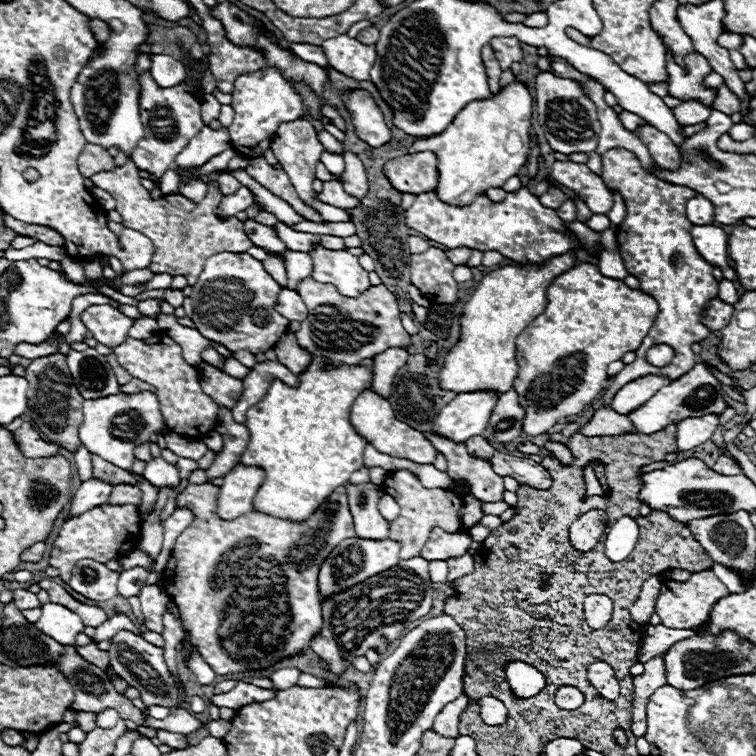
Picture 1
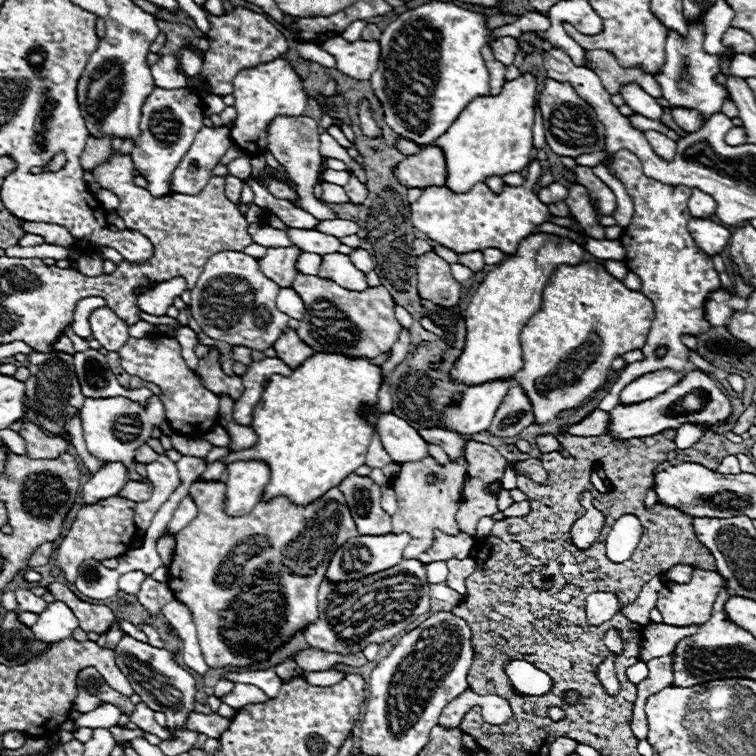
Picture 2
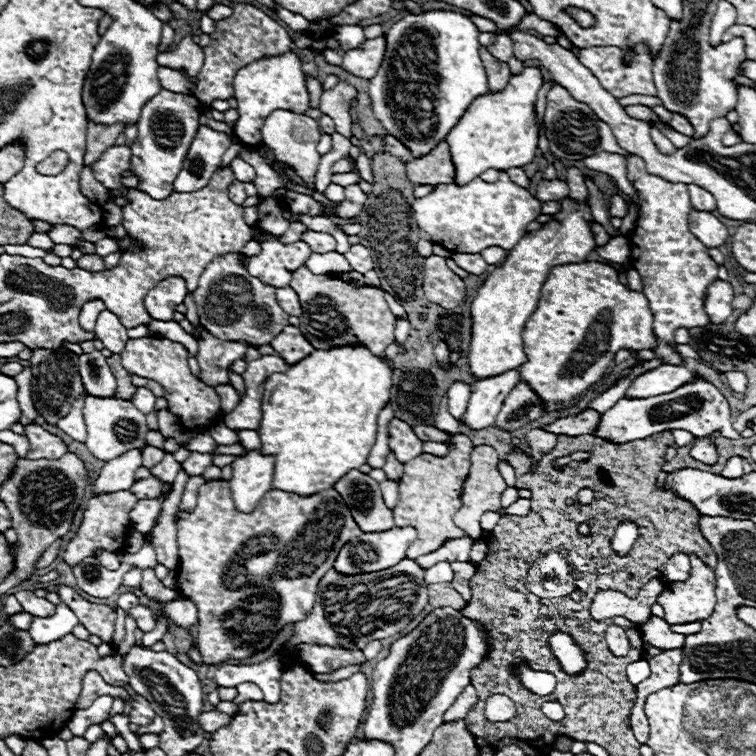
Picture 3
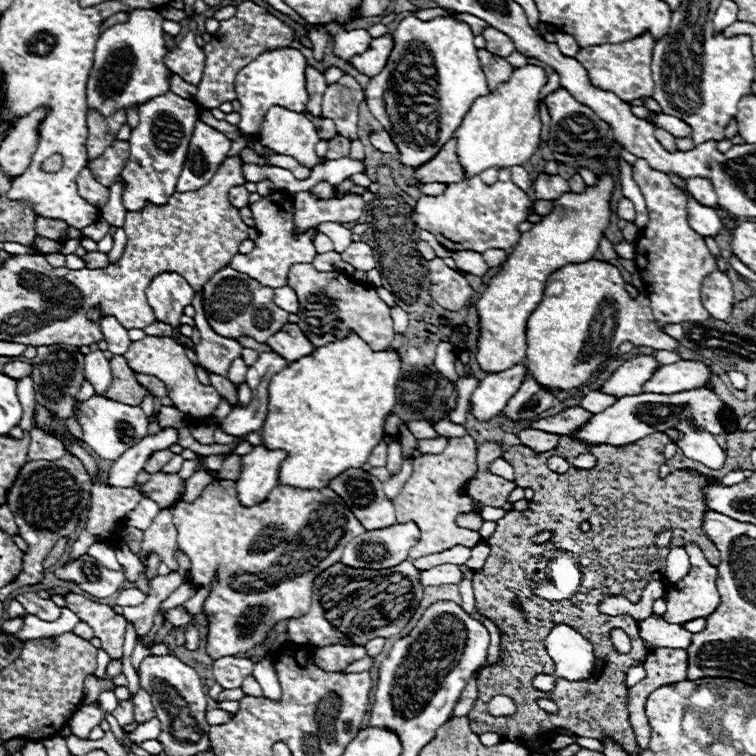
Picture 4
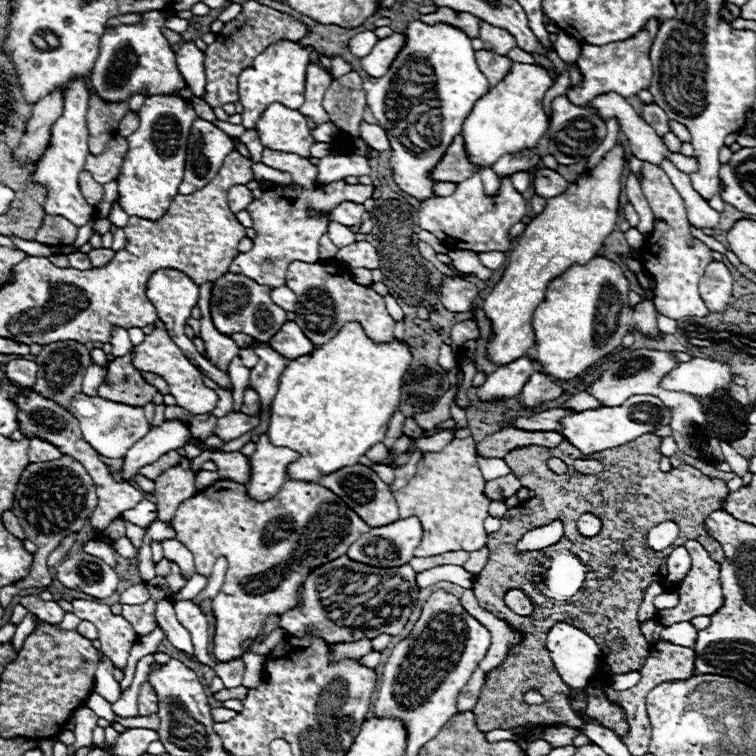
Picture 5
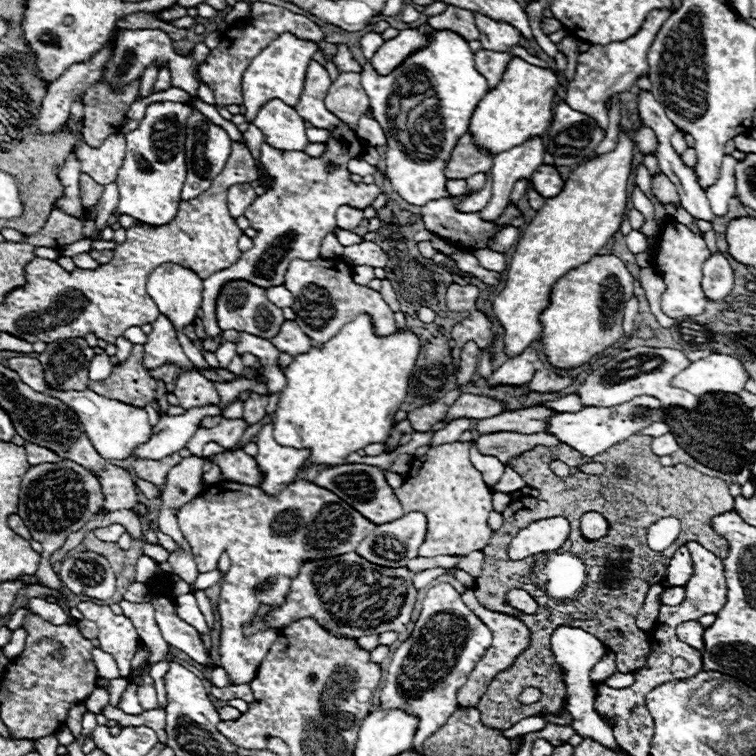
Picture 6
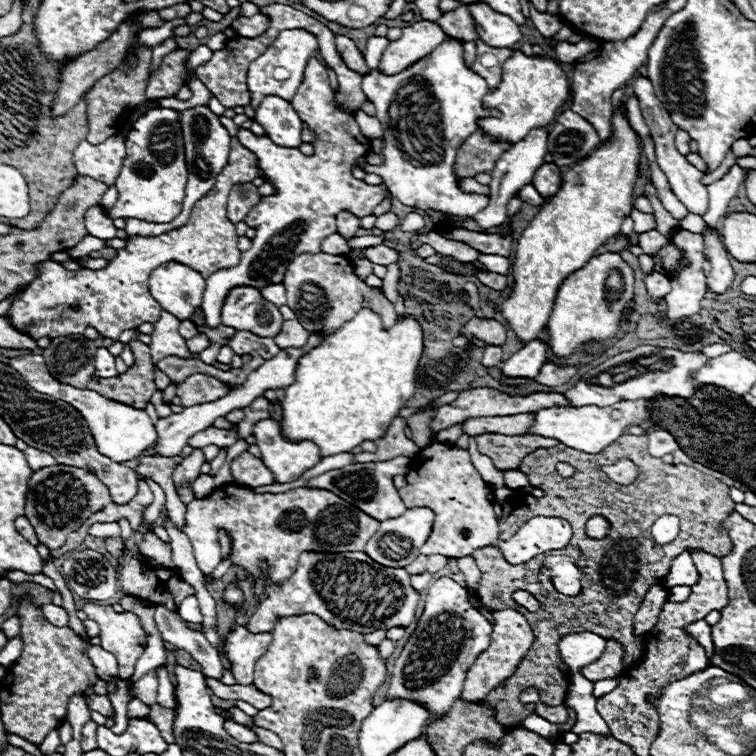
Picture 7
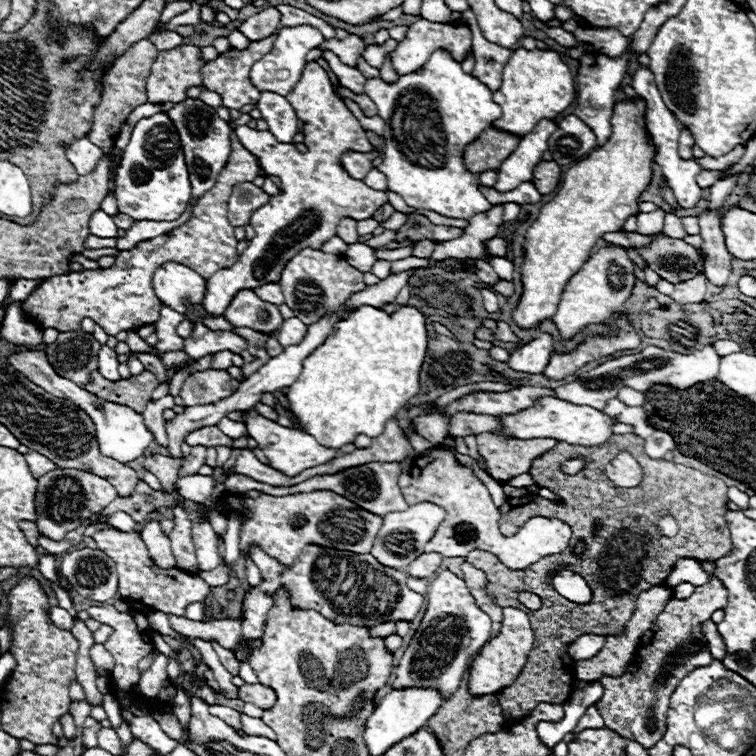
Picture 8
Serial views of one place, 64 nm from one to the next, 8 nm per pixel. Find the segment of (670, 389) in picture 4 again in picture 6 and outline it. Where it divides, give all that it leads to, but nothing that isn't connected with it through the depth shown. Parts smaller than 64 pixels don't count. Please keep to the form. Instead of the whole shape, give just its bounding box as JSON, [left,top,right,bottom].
[672,354,748,396]

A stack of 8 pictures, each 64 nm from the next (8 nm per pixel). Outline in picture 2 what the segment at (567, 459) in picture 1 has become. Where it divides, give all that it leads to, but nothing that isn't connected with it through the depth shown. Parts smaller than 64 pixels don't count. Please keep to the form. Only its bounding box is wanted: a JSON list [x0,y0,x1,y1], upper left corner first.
[538,436,568,458]

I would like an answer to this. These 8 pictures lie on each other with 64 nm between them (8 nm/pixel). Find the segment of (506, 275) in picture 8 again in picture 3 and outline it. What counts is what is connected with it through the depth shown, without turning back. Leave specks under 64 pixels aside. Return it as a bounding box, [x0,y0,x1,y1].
[480,248,508,264]

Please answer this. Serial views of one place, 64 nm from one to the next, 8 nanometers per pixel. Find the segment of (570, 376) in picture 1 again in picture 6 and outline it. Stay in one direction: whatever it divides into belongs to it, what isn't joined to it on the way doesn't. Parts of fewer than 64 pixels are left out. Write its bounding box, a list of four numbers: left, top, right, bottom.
[540,256,634,370]

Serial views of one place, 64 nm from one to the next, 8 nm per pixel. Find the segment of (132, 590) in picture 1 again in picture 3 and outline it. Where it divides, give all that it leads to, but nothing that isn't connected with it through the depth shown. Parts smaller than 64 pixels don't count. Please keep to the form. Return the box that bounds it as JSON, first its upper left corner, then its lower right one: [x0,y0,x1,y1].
[122,568,142,588]

